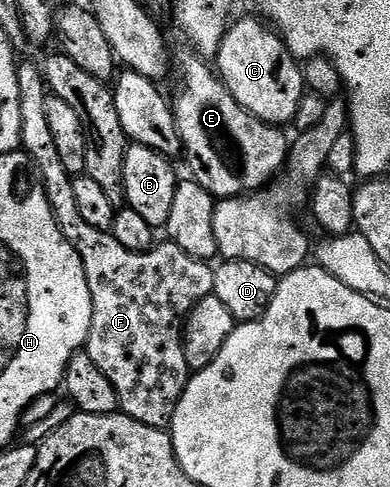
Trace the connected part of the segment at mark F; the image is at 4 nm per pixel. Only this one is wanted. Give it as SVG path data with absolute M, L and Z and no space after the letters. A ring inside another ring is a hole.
M18 63L17 81L19 82L19 114L21 115L21 148L29 157L32 167L37 167L41 175L40 187L45 190L51 210L55 214L61 233L68 238L71 246L79 254L83 262L83 270L87 274L87 286L91 290L93 313L91 314L91 330L84 346L91 362L103 370L103 374L115 386L117 403L124 415L135 418L152 428L168 429L173 423L173 411L177 408L183 390L189 385L191 375L187 366L187 358L183 354L181 337L185 331L185 318L189 311L203 298L213 295L214 269L204 260L191 258L179 246L172 242L154 243L147 252L132 252L127 246L119 246L112 232L95 230L79 215L75 202L75 186L73 177L64 168L59 158L59 149L51 135L51 125L47 123L47 102L50 98L49 85L36 63Z

